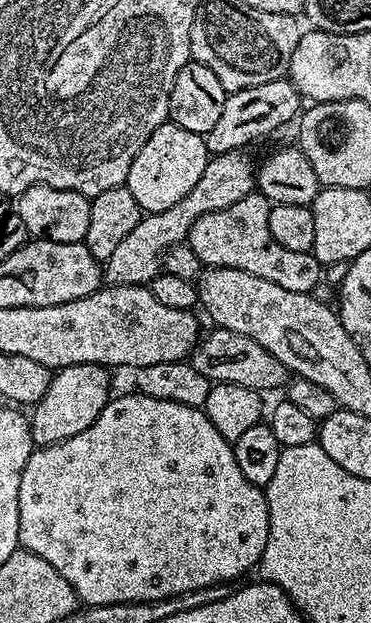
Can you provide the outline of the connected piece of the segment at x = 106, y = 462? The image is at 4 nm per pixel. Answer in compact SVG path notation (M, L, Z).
M137 391L129 392L130 393L124 394L123 397L115 396L113 399L107 401L104 408L100 411L96 423L92 423L92 427L80 431L80 435L72 435L72 439L64 439L58 443L35 448L34 452L30 454L24 471L20 475L20 495L18 496L20 527L18 528L18 539L21 548L40 555L40 559L48 559L48 563L52 563L52 567L56 567L56 571L60 571L60 575L64 575L64 579L68 579L68 583L76 591L79 602L86 607L91 605L107 605L108 603L163 601L169 597L179 597L179 595L187 593L188 591L206 589L209 585L231 583L230 581L236 580L237 577L244 576L249 569L253 570L255 566L257 566L258 562L262 560L264 547L268 543L268 503L266 502L263 486L253 485L252 483L248 483L248 479L244 479L244 474L241 473L240 467L236 467L236 455L234 454L233 444L226 441L224 435L220 435L220 431L216 431L216 427L212 427L212 419L208 419L205 408L197 409L196 407L188 407L184 403L172 403L168 399L152 399L148 395Z

